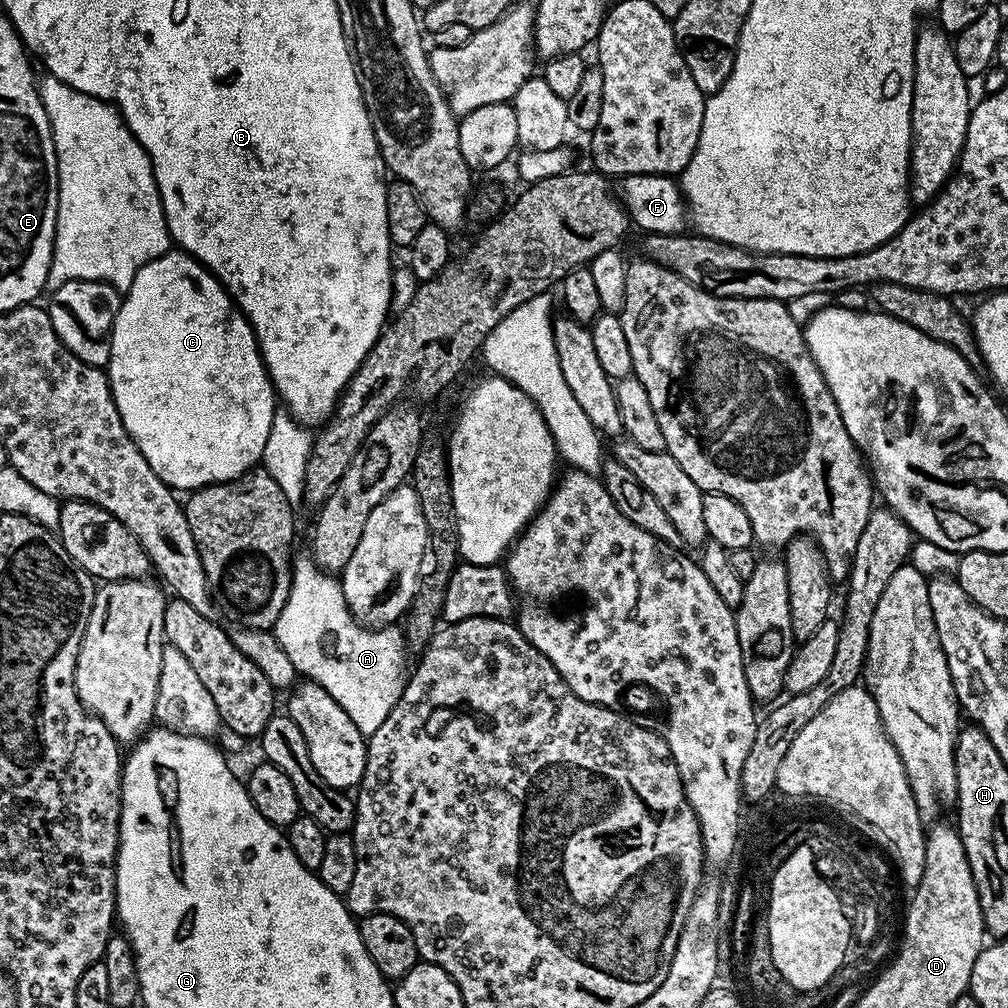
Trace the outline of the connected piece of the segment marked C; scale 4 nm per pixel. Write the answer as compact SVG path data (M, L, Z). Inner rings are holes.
M183 250L163 252L158 258L146 262L146 266L138 270L138 274L134 274L134 282L128 287L128 291L123 293L120 308L112 323L112 345L106 371L108 384L112 388L112 397L118 406L118 414L130 438L138 446L138 450L142 450L142 458L150 462L150 470L154 470L154 474L158 474L160 481L169 488L195 490L205 488L207 484L221 484L243 476L245 472L253 471L261 463L266 440L270 435L271 422L278 411L278 397L272 387L272 379L268 377L268 370L264 367L264 360L260 357L256 331L244 313L236 307L232 297L220 285L219 280L187 252Z

